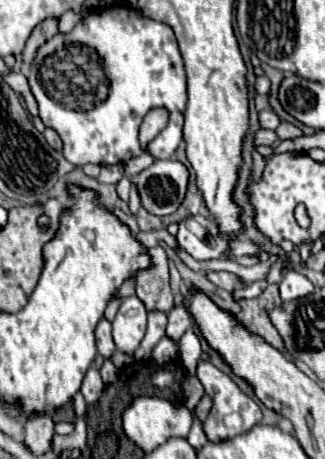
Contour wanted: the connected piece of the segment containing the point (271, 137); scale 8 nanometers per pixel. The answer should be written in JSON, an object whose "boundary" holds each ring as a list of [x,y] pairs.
{"boundary":[[[257,130],[255,132],[255,138],[253,138],[255,146],[259,144],[267,144],[267,146],[273,146],[277,142],[277,134],[273,130]]]}

